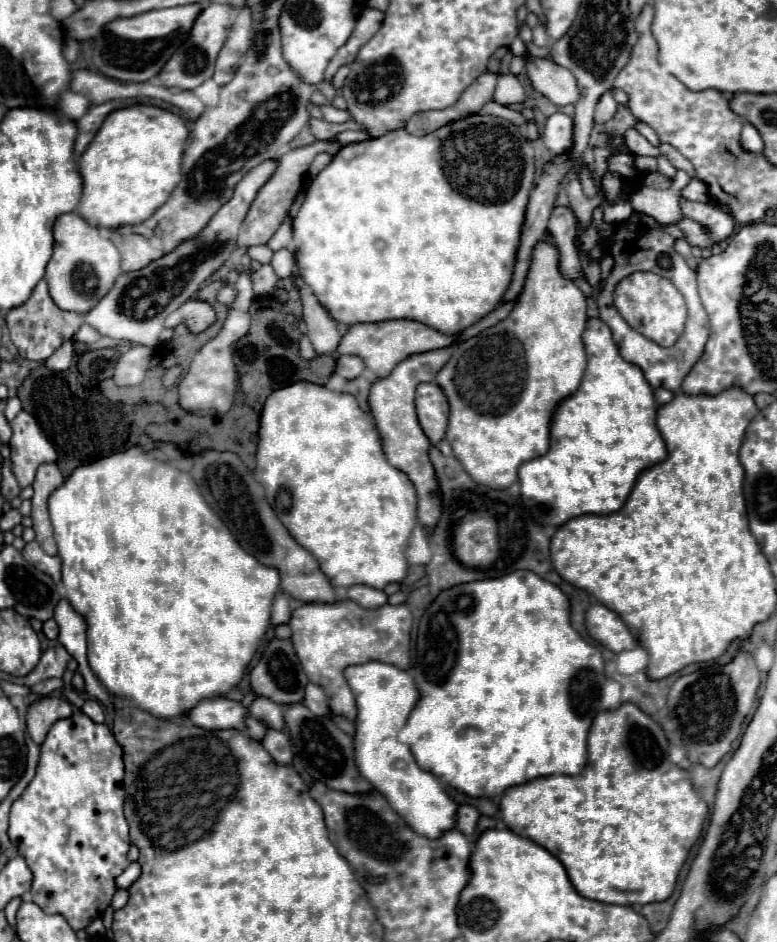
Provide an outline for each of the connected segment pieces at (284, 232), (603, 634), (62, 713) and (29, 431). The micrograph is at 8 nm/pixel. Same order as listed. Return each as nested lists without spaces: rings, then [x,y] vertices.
[[[287,218],[287,220],[281,224],[281,228],[279,228],[279,230],[275,232],[275,236],[267,242],[267,246],[269,246],[273,252],[291,246],[291,218]]]
[[[603,604],[589,606],[587,630],[597,642],[601,642],[605,648],[609,648],[613,652],[633,650],[639,646],[637,638],[627,628],[627,624],[621,620],[621,616]]]
[[[55,696],[39,698],[25,710],[25,724],[31,740],[41,744],[49,728],[53,726],[53,722],[57,722],[59,718],[67,718],[71,714],[73,714],[73,708],[67,700],[55,698]]]
[[[19,412],[17,418],[11,422],[11,462],[13,462],[13,474],[21,488],[29,486],[35,478],[35,470],[39,464],[55,462],[57,452],[51,446],[51,442],[43,436],[37,420],[27,414]]]

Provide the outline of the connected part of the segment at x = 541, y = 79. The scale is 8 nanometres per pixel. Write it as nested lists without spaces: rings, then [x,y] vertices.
[[[531,58],[527,62],[527,74],[533,82],[533,88],[553,104],[567,106],[579,102],[579,86],[575,76],[553,60]]]

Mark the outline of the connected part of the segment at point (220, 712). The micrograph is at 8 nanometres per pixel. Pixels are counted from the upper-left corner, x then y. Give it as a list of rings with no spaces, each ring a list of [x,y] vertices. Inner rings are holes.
[[[207,698],[201,700],[197,706],[185,712],[185,718],[191,720],[199,728],[207,730],[223,730],[223,728],[237,728],[243,730],[243,718],[247,716],[247,708],[243,708],[235,700],[227,698]]]

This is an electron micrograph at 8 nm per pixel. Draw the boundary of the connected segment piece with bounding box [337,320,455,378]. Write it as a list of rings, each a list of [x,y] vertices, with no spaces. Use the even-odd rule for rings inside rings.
[[[385,320],[385,322],[375,322],[375,324],[355,324],[347,330],[343,336],[337,352],[339,354],[357,354],[365,360],[367,368],[373,370],[377,378],[387,376],[401,360],[405,360],[411,354],[427,352],[427,350],[437,350],[453,344],[455,338],[441,334],[439,330],[433,330],[425,324],[419,324],[415,320]]]

